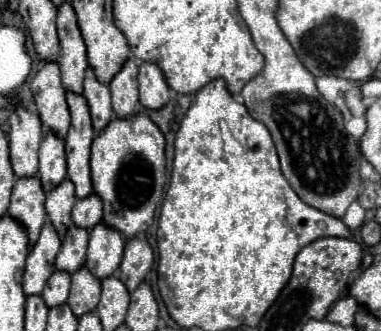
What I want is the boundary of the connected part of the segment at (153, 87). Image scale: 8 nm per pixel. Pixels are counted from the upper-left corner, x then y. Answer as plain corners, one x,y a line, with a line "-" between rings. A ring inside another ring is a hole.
144,62
138,72
138,82
140,82
142,106
156,110
156,108
162,108
170,100
170,88
158,64

